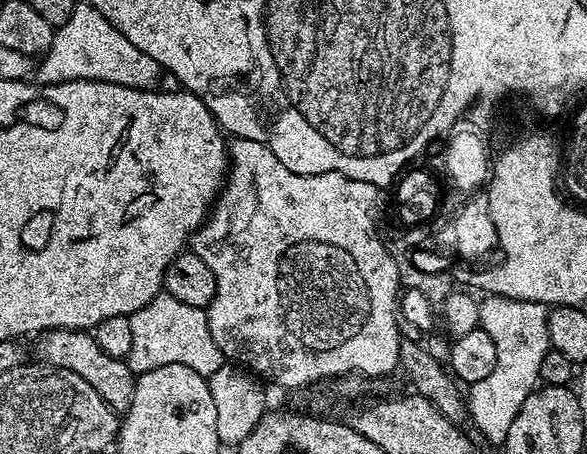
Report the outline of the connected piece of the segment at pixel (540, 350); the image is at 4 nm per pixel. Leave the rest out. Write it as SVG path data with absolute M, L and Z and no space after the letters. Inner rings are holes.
M485 295L478 306L479 327L491 337L496 349L496 365L493 370L508 370L510 378L518 378L518 374L522 374L526 390L533 391L540 380L540 363L550 349L547 330L549 309L542 302L516 301L498 295Z

